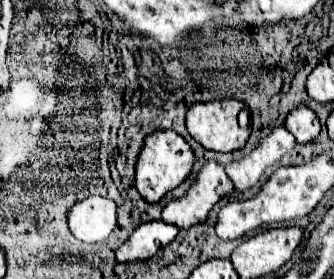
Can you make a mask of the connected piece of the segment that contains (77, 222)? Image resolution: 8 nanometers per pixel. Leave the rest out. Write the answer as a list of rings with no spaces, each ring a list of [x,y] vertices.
[[[89,196],[67,212],[71,234],[81,242],[101,242],[117,226],[117,206],[103,196]]]

